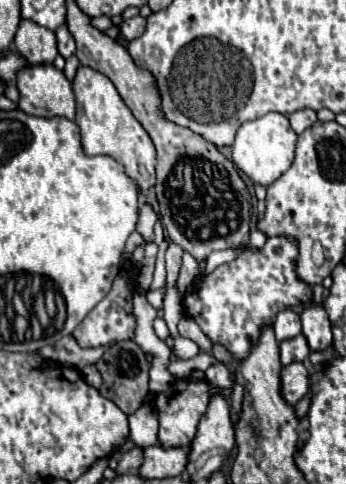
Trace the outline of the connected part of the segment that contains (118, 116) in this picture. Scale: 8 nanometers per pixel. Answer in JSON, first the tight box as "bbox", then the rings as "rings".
{"bbox":[73,65,155,187],"rings":[[[79,65],[73,77],[73,93],[77,99],[77,125],[81,129],[81,147],[85,155],[109,155],[123,163],[127,175],[141,187],[155,185],[155,147],[141,123],[133,117],[129,107],[119,97],[115,85],[99,71]]]}

